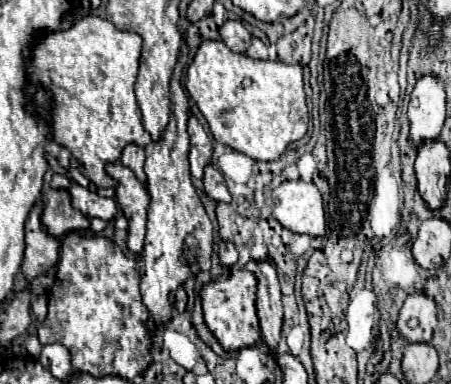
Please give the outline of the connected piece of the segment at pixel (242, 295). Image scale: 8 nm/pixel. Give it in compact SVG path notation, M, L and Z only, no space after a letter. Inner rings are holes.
M233 269L229 277L211 281L201 289L205 323L213 331L213 335L219 339L221 347L229 353L239 351L241 347L257 345L261 341L255 295L257 295L257 277L247 269Z

